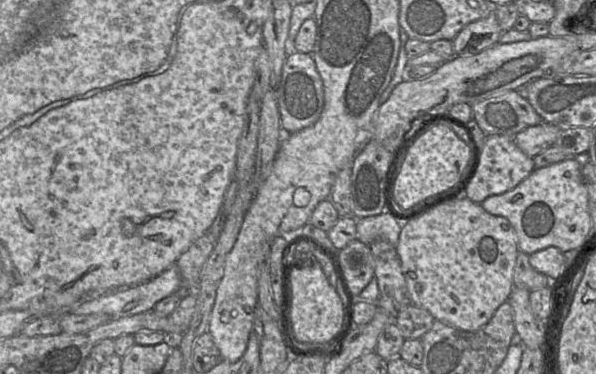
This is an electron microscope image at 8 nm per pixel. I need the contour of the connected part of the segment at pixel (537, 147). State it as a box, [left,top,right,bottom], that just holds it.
[513,121,566,158]

